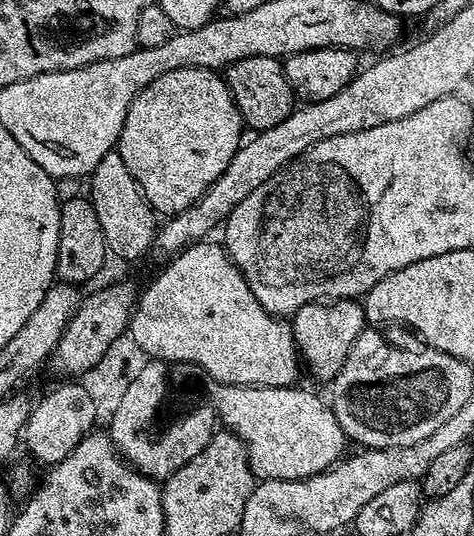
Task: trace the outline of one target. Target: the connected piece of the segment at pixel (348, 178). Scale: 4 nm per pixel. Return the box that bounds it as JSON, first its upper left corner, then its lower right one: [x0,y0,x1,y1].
[237,146,373,316]

